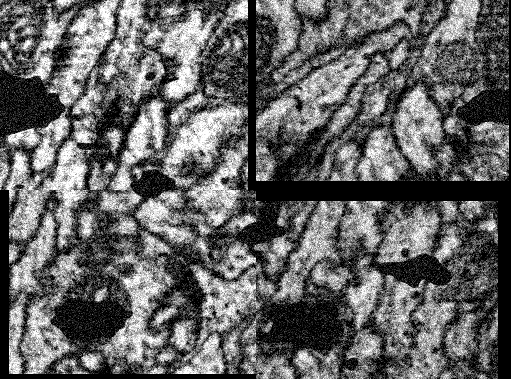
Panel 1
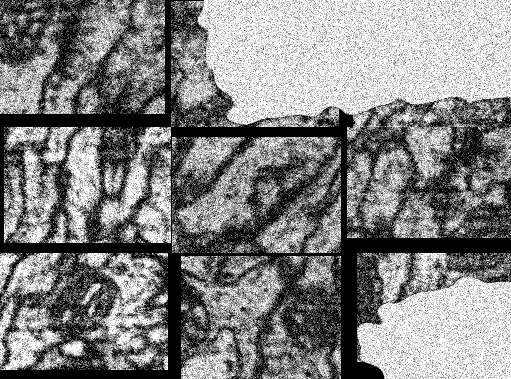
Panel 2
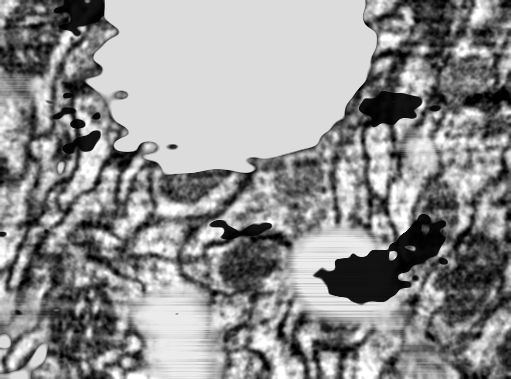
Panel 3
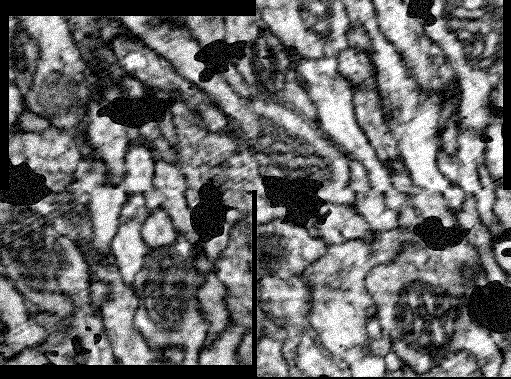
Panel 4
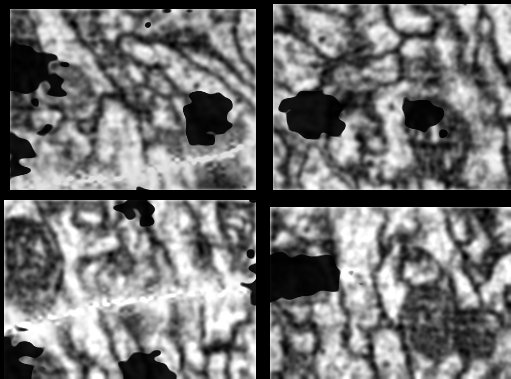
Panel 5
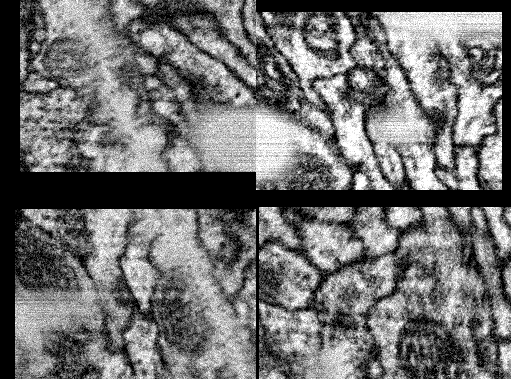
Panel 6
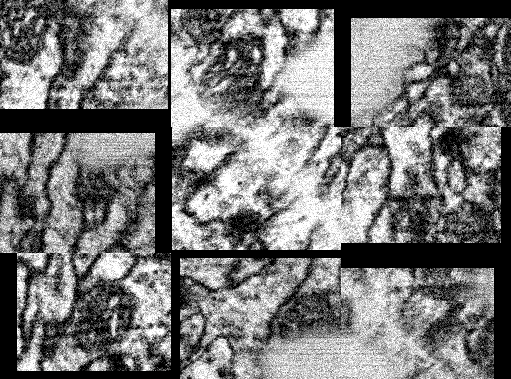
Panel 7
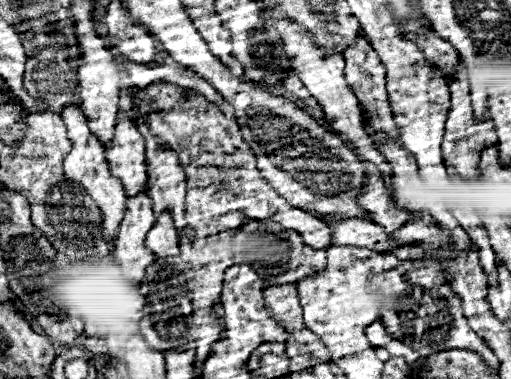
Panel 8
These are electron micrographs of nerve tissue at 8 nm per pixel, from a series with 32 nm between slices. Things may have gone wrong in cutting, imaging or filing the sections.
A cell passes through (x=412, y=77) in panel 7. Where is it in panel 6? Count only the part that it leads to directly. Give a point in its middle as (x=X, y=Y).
(x=146, y=64)

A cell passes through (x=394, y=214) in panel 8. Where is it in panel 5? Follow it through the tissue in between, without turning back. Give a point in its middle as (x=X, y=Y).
(x=369, y=23)

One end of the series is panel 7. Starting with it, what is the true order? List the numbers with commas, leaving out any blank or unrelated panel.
7, 2, 1, 5, 6, 4, 3, 8

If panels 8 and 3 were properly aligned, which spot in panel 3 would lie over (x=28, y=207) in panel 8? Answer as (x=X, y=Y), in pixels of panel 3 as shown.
(x=473, y=207)

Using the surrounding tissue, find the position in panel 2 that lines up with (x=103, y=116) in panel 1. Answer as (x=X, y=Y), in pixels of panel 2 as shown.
(x=108, y=103)

